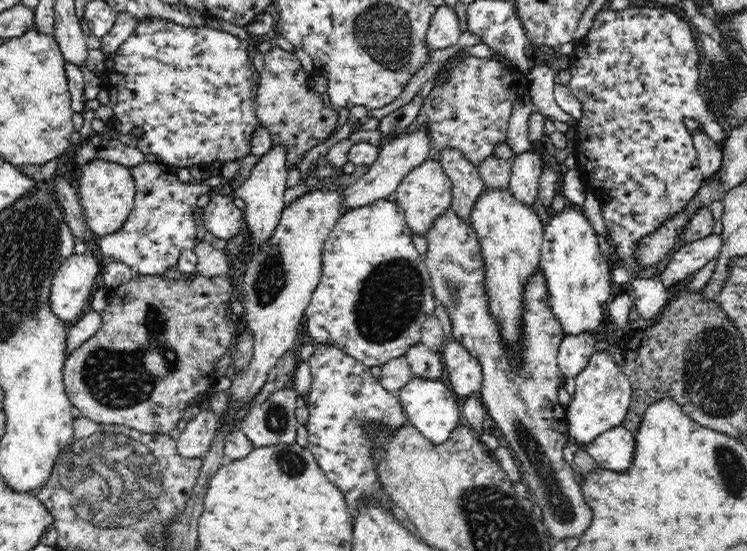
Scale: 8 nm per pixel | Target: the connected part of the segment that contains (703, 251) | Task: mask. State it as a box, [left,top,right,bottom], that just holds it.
[659,232,724,288]

